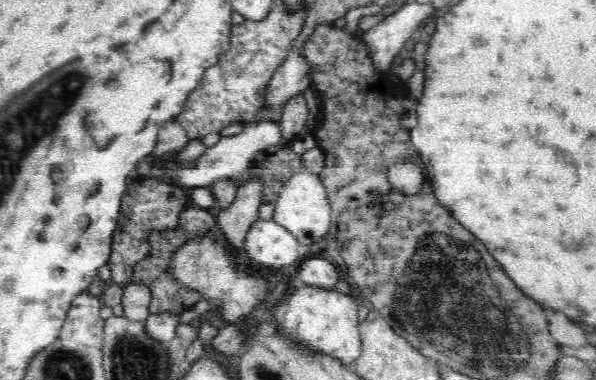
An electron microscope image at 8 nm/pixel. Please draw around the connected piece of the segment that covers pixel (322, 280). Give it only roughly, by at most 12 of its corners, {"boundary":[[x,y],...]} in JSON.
{"boundary":[[326,254],[306,256],[296,275],[305,285],[332,289],[343,275]]}

